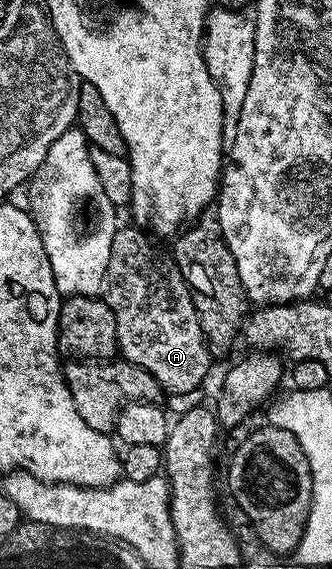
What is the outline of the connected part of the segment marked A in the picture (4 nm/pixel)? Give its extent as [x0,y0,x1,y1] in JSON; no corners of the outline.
[103,227,211,396]

